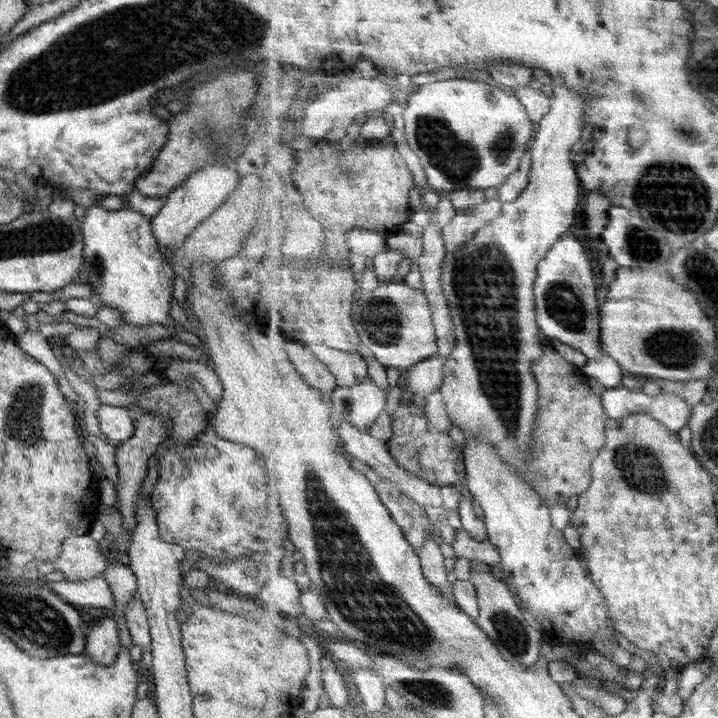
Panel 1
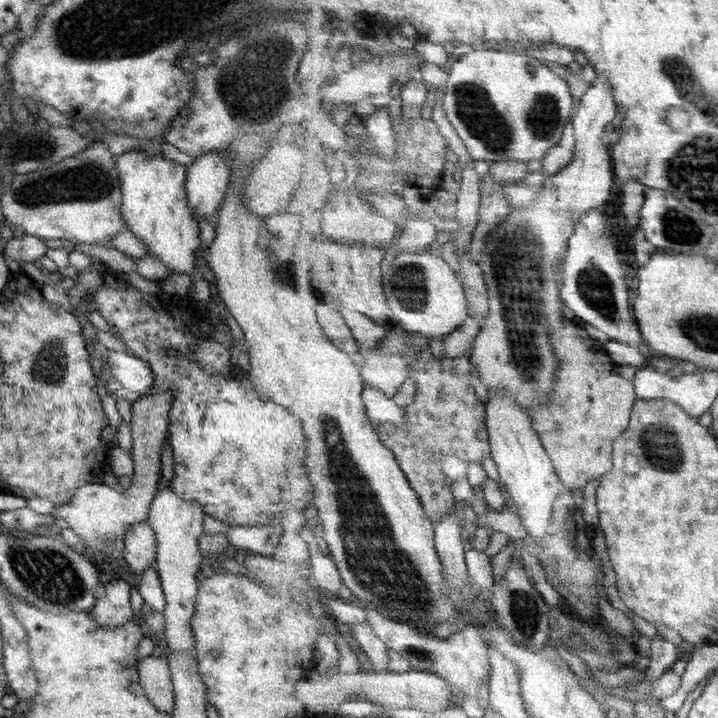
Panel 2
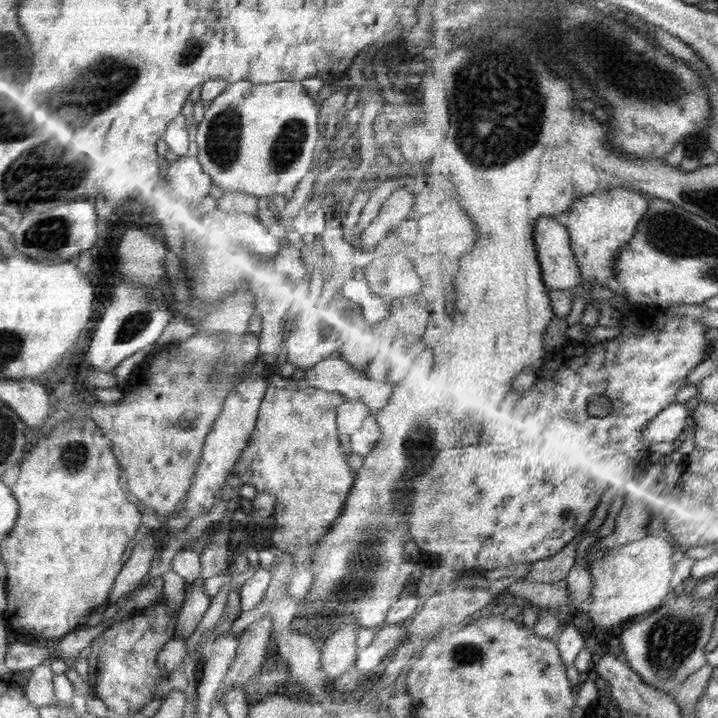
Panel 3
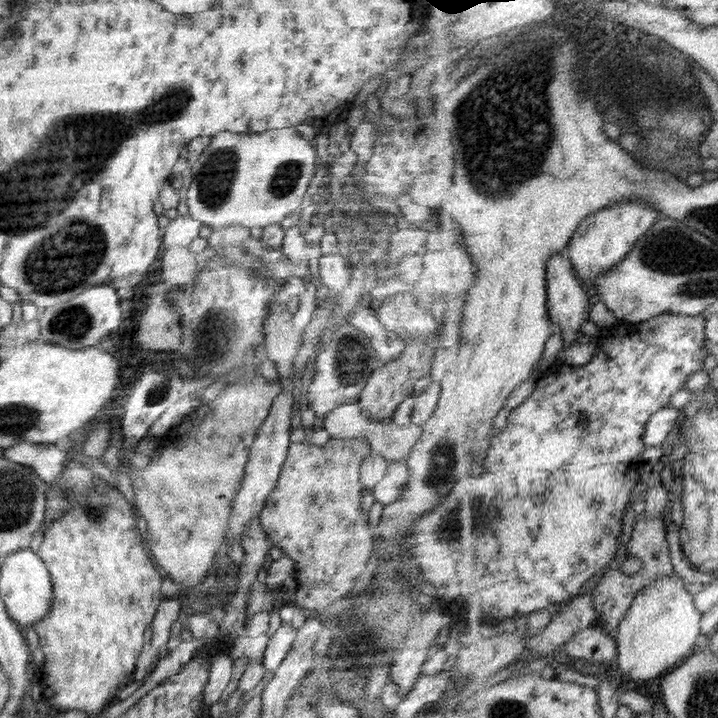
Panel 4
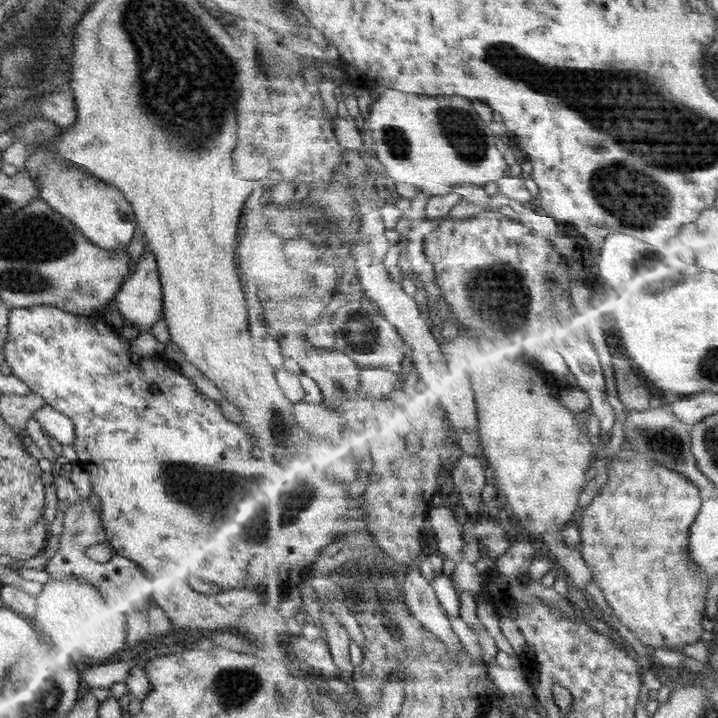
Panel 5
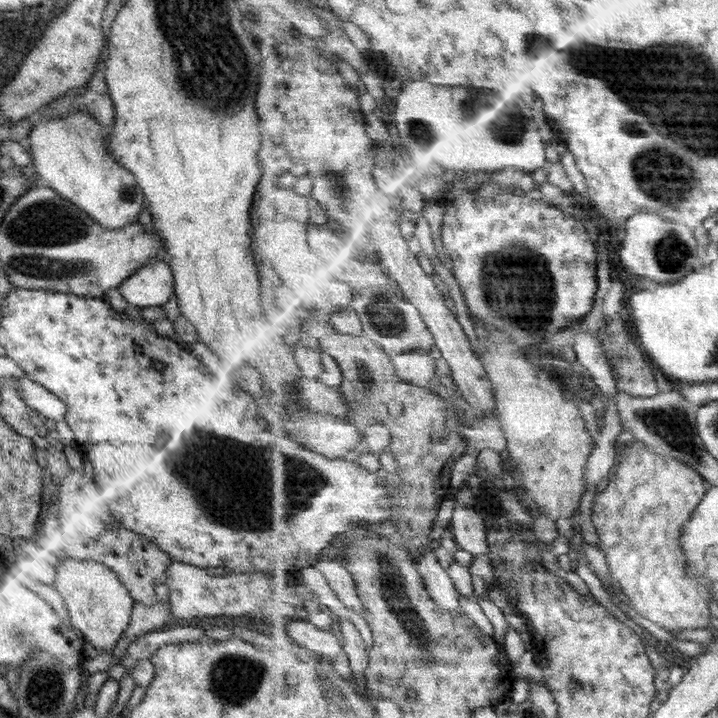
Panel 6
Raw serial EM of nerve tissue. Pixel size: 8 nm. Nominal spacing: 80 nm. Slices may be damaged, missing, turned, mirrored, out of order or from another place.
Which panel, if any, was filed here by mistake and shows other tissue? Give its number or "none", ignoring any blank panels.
none

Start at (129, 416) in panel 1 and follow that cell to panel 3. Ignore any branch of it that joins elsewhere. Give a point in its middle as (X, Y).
(666, 427)

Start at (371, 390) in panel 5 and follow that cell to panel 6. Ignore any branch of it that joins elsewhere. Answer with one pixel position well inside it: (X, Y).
(419, 370)

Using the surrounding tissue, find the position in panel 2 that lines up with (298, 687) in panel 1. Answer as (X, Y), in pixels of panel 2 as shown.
(308, 649)

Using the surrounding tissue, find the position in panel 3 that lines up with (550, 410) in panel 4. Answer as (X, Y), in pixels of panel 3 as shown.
(556, 395)

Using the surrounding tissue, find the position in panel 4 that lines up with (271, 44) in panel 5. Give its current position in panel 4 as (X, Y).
(420, 87)

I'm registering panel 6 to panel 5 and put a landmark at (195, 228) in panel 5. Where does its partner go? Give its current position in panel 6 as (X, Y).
(208, 213)

